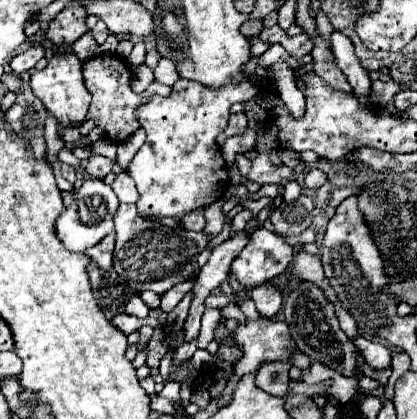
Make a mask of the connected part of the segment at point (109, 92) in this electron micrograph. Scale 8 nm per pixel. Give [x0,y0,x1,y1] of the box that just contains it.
[83,54,171,142]

